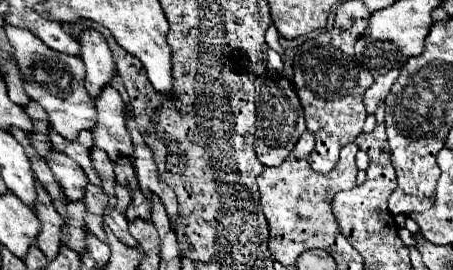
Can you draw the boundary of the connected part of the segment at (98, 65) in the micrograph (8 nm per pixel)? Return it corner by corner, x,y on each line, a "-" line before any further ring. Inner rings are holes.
85,29
79,35
79,57
85,63
85,89
91,97
99,95
101,87
107,85
115,71
115,61
103,35
95,29

